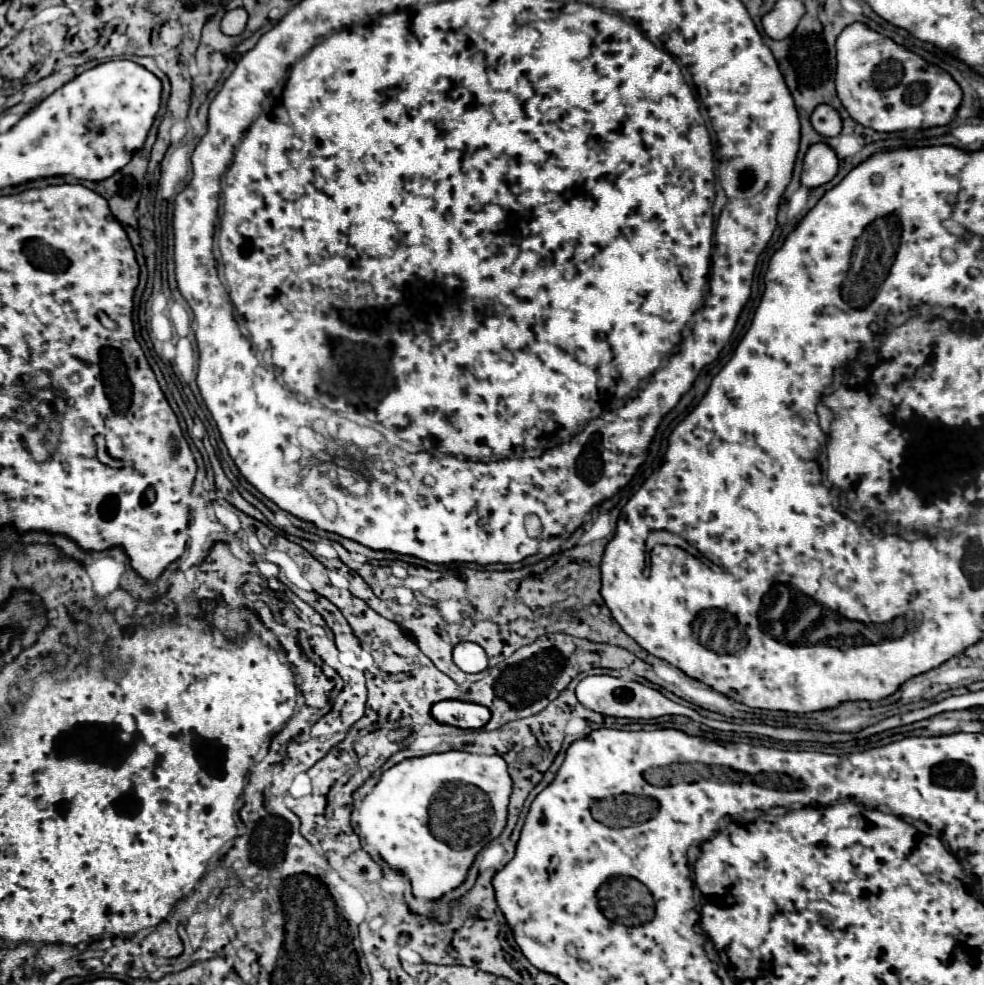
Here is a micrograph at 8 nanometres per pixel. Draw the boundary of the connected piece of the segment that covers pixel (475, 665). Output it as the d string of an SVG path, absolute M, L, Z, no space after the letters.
M460 642L454 648L454 664L462 670L462 672L482 672L488 668L488 658L484 654L484 650L474 644L474 642Z

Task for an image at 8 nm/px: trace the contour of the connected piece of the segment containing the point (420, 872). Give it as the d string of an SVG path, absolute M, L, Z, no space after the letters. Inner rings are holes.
M450 750L450 752L442 752L442 754L428 754L428 756L420 756L420 758L408 758L408 760L402 760L400 764L392 766L390 770L386 770L382 774L382 780L374 786L374 790L370 794L366 794L366 798L362 800L362 806L360 806L362 834L364 834L366 842L370 846L374 846L382 854L382 858L396 872L402 872L402 874L406 874L410 878L414 894L418 898L434 900L434 898L440 898L442 894L446 894L448 890L460 886L464 882L466 872L472 866L476 854L488 844L488 840L494 840L494 838L498 838L502 834L502 830L506 826L506 818L508 818L508 798L510 798L510 792L512 792L512 778L508 774L508 766L506 766L506 762L504 762L502 756L496 756L496 754L494 756L480 756L480 754Z

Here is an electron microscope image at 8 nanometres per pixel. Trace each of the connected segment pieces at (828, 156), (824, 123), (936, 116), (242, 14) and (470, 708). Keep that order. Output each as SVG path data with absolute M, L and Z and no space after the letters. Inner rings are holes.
M814 144L804 156L802 168L802 186L818 188L828 184L838 172L838 158L828 144Z
M828 104L816 106L816 110L810 116L810 122L812 122L812 128L824 138L838 136L842 130L842 120L840 120L838 112Z
M860 22L842 30L836 50L836 94L858 124L876 132L904 132L946 126L952 122L954 112L962 102L962 90L948 72L928 64Z
M234 8L234 10L224 14L224 18L222 18L222 32L228 34L228 36L238 36L246 28L246 22L248 22L246 10L244 8Z
M444 700L434 704L432 708L432 716L442 722L442 724L450 724L456 728L484 728L490 720L490 710L482 704L474 704L474 702L462 702L462 700Z

